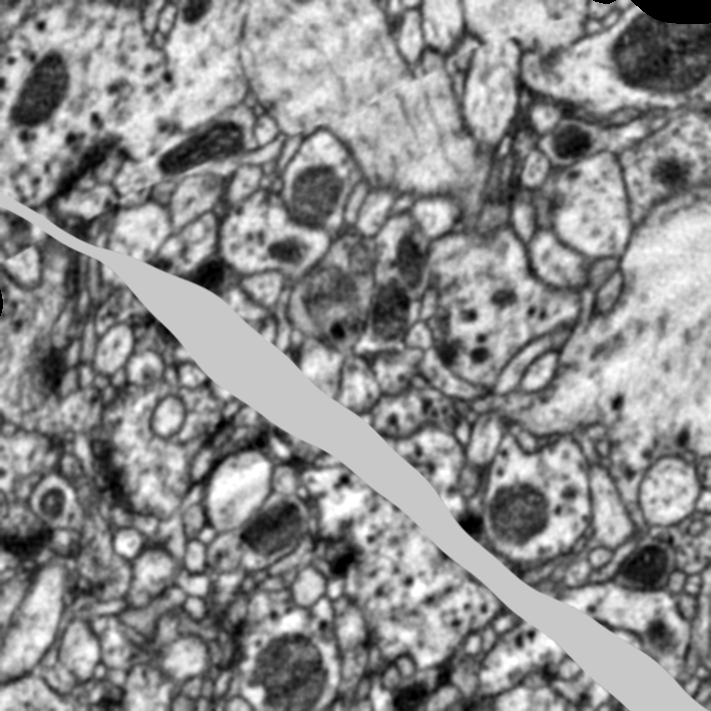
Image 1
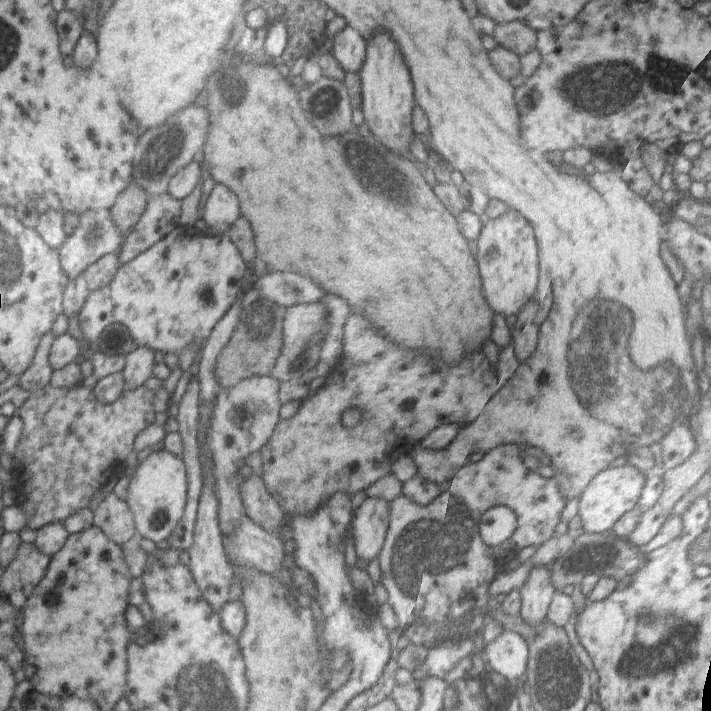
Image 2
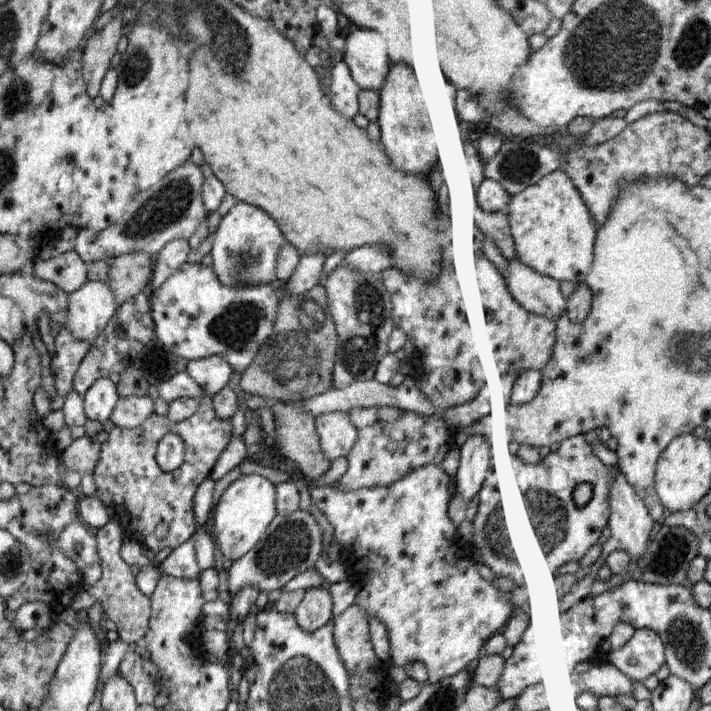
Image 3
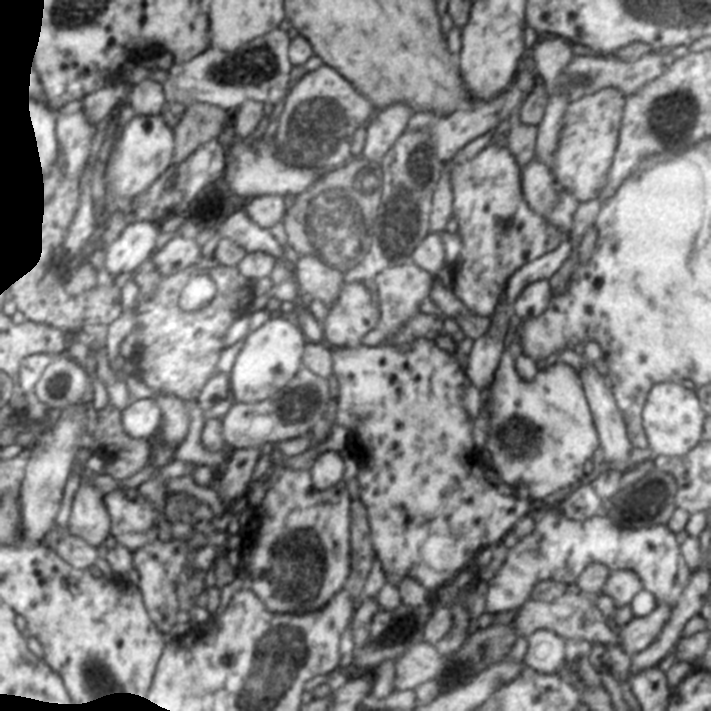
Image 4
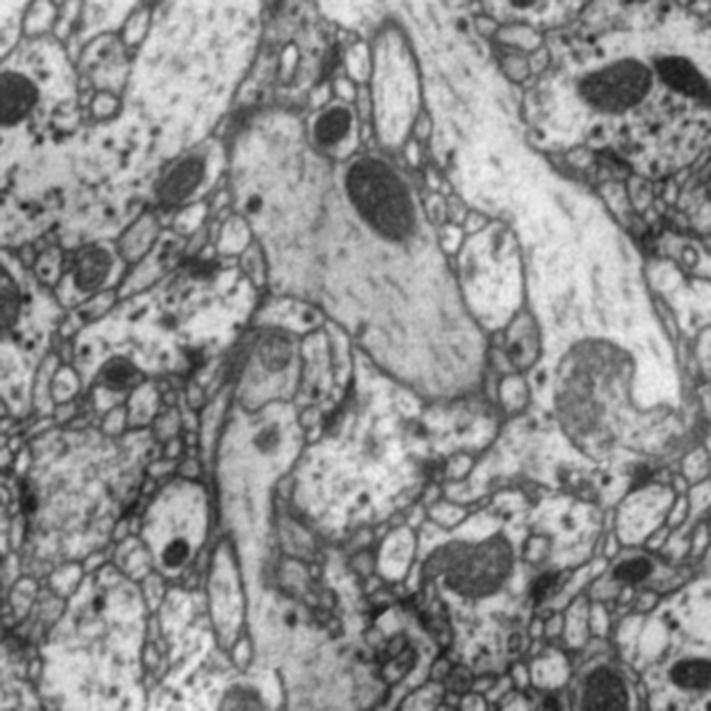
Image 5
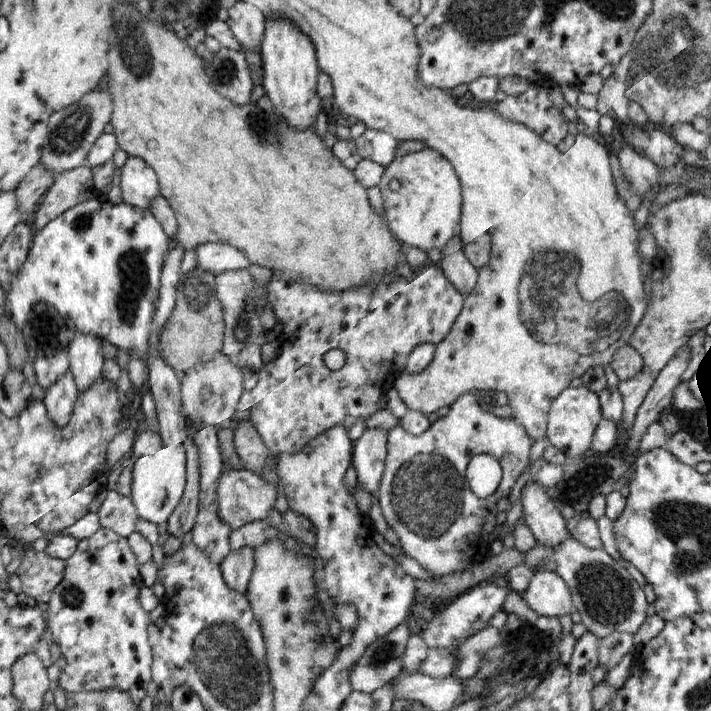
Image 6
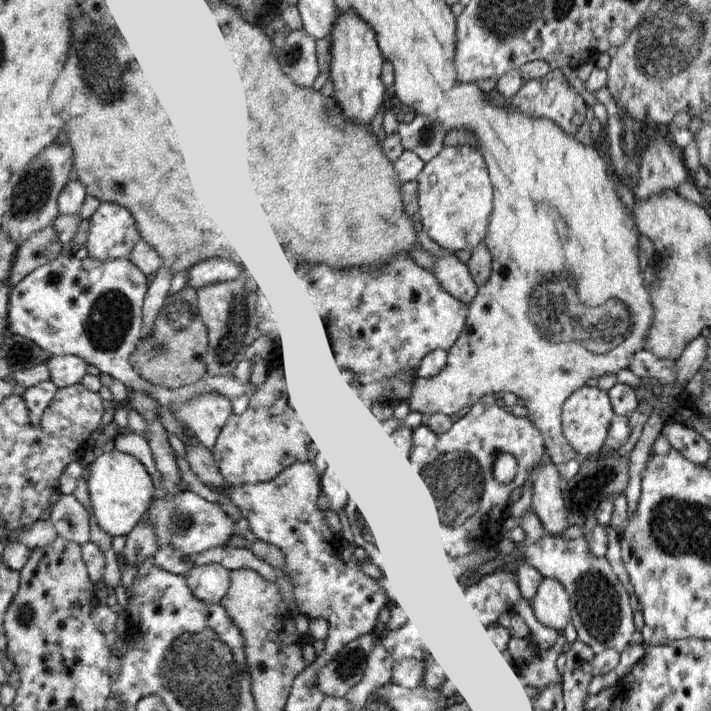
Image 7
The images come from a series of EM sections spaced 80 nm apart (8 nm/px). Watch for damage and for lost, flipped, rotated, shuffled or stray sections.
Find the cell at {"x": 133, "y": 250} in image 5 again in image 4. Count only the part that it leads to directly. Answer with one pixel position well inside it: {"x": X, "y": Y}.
{"x": 201, "y": 123}

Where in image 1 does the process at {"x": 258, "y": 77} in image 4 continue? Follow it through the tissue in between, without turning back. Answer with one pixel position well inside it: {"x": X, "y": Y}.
{"x": 222, "y": 148}

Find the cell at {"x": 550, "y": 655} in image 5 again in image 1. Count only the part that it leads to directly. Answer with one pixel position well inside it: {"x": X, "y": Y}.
{"x": 593, "y": 688}

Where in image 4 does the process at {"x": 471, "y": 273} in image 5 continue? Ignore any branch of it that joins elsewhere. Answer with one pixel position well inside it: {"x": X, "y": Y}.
{"x": 589, "y": 143}

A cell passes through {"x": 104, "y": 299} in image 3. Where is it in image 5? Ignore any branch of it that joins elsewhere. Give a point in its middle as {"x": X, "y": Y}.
{"x": 98, "y": 269}

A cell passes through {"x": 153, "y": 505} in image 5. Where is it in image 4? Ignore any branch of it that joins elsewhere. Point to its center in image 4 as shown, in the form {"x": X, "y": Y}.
{"x": 272, "y": 355}

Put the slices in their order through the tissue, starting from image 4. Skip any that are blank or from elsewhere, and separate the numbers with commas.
4, 1, 3, 7, 6, 2, 5

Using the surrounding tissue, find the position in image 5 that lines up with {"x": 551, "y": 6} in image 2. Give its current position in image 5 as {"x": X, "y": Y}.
{"x": 558, "y": 6}

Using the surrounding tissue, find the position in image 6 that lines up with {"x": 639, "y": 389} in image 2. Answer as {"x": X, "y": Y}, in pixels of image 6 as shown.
{"x": 580, "y": 318}

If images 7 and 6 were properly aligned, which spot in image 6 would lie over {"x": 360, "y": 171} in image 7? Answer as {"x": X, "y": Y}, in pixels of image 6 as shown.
{"x": 317, "y": 183}

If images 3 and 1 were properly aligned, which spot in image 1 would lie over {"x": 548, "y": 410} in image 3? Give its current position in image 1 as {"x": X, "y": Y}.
{"x": 549, "y": 403}

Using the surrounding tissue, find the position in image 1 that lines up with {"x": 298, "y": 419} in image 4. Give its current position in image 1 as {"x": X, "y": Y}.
{"x": 276, "y": 545}

